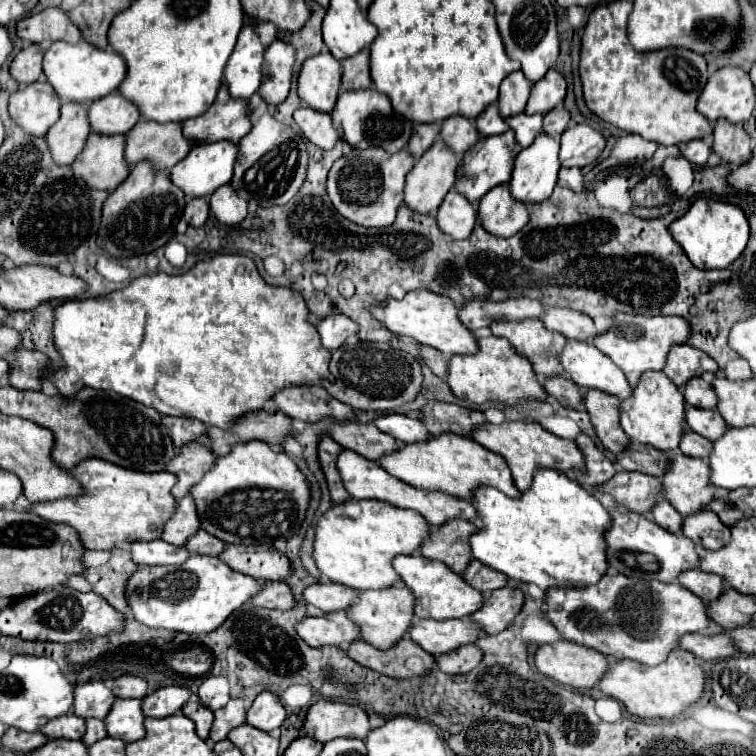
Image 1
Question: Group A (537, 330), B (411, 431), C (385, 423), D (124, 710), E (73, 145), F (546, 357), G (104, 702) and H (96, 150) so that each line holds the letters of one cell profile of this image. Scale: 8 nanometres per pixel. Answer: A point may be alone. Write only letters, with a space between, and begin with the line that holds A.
A F
B C
D
E
G
H

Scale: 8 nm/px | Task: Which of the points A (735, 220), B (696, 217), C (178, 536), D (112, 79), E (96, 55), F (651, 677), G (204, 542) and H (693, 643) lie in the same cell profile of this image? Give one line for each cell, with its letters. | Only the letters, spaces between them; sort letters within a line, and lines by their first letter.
A B
C
D E
F
G
H

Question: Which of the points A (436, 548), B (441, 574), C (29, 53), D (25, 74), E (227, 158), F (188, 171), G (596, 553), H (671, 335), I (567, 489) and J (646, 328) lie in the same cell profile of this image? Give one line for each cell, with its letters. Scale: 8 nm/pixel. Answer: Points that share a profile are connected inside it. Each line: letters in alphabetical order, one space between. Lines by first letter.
A
B
C D
E F
G I
H J

